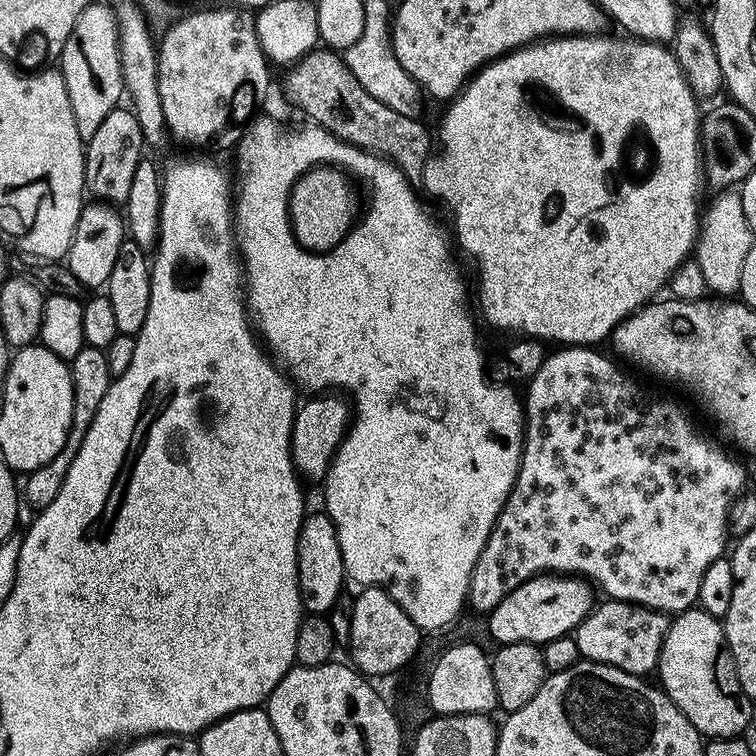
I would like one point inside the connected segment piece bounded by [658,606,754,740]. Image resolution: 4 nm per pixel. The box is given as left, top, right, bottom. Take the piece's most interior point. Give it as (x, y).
(687, 667)

